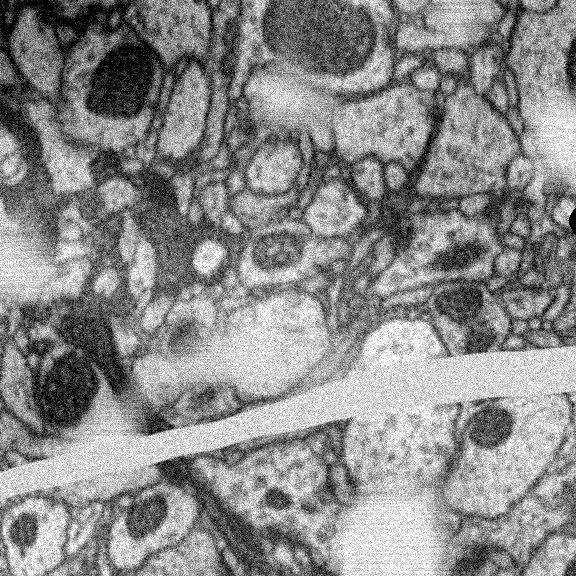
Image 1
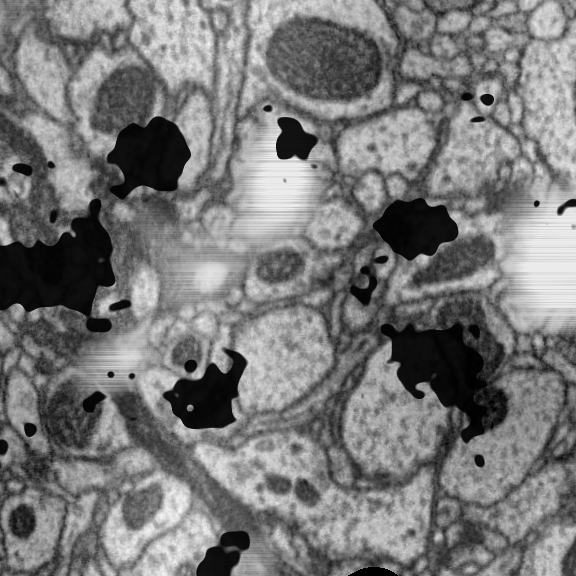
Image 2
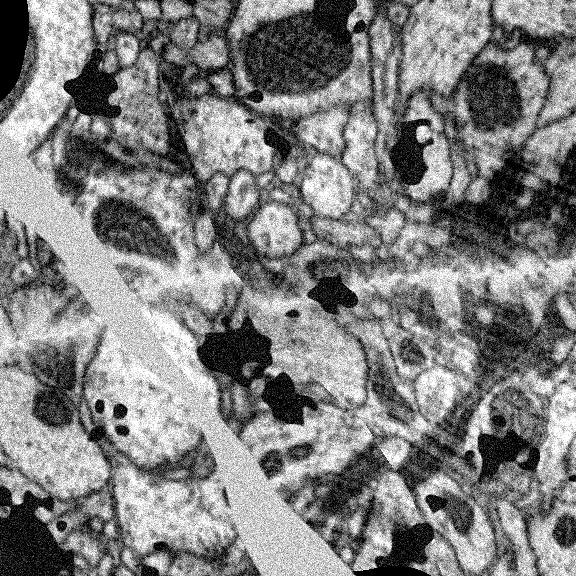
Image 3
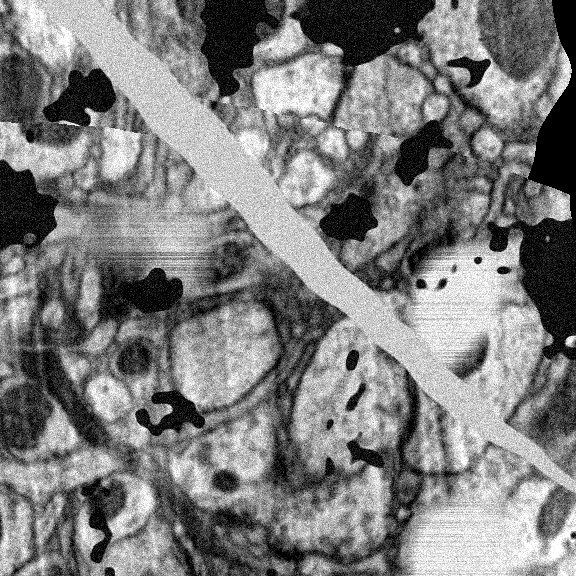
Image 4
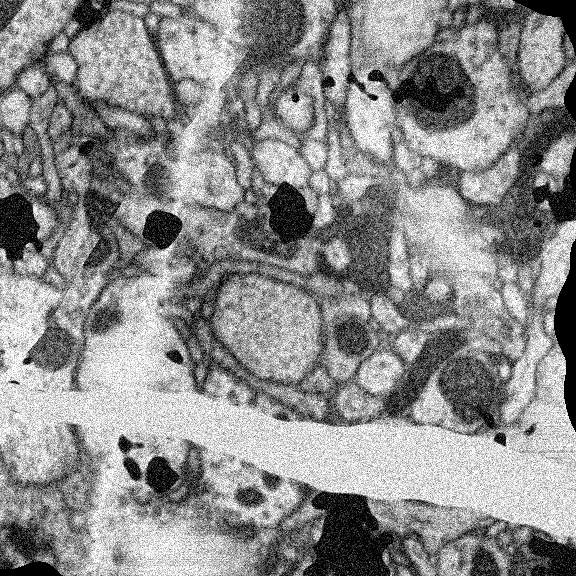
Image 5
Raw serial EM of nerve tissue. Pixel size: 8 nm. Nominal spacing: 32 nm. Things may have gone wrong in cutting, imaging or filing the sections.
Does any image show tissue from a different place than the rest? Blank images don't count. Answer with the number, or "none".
none

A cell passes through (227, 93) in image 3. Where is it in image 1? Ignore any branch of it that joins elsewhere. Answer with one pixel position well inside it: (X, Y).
(405, 65)

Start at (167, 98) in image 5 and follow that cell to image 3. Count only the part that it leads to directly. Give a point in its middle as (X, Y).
(131, 96)

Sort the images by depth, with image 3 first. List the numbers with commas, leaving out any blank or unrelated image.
3, 2, 1, 4, 5

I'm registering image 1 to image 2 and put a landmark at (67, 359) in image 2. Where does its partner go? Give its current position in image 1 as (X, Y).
(63, 338)

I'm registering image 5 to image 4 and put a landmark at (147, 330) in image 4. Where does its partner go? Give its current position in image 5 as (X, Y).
(340, 306)

